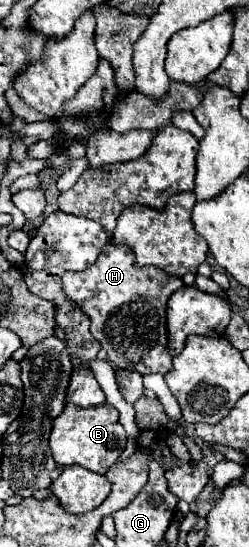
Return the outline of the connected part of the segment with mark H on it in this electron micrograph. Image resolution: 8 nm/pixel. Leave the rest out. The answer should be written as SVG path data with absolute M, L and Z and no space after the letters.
M108 244L94 266L82 274L66 272L62 284L66 296L90 318L90 332L108 352L110 364L122 370L132 368L140 374L170 372L172 358L166 350L166 302L172 292L184 286L180 278L154 266L136 268L134 254L128 246Z

